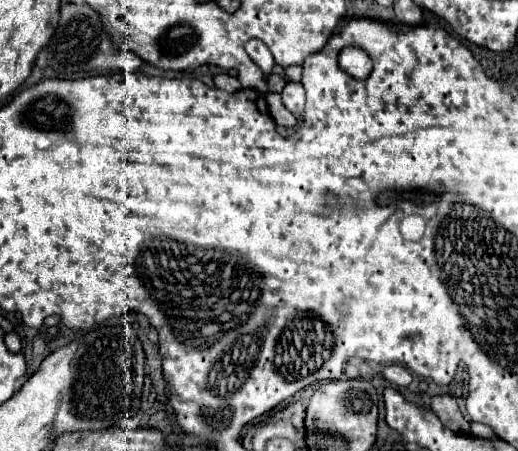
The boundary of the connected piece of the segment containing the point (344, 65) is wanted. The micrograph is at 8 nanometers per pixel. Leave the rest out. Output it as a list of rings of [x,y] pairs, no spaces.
[[[347,46],[339,53],[339,65],[345,73],[358,80],[366,79],[373,69],[371,57],[356,46]]]

